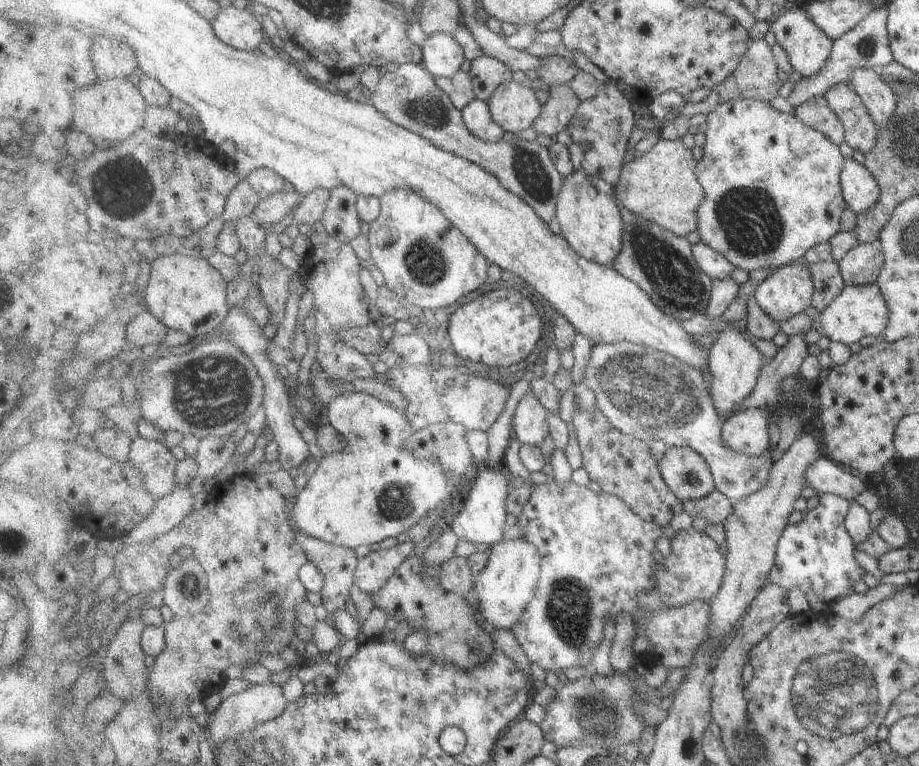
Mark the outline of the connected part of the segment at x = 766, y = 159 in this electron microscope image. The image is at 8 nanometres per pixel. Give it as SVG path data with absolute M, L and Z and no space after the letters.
M739 99L717 105L714 112L708 114L706 122L709 129L705 132L704 157L703 160L698 161L696 168L697 178L704 186L706 196L698 210L697 232L701 242L723 254L733 266L751 272L751 270L761 270L761 268L775 270L801 261L809 249L821 243L828 243L834 235L841 231L841 214L846 207L840 190L840 170L843 168L844 159L834 142L825 134L807 126L796 114L777 112L769 103L757 99Z

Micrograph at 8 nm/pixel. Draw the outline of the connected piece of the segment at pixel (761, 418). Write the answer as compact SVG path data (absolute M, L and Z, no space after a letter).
M749 407L739 410L723 426L726 445L753 456L771 450L769 424L776 422L775 412L767 407Z

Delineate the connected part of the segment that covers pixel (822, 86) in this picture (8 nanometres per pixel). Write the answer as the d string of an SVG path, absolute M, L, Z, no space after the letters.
M885 7L871 9L851 30L844 32L833 41L833 54L829 64L816 75L799 80L787 98L793 108L800 107L815 97L824 97L834 84L846 84L848 76L856 68L880 69L892 61L886 35Z

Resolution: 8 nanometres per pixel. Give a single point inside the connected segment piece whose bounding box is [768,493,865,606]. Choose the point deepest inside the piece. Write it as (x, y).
(816, 554)

